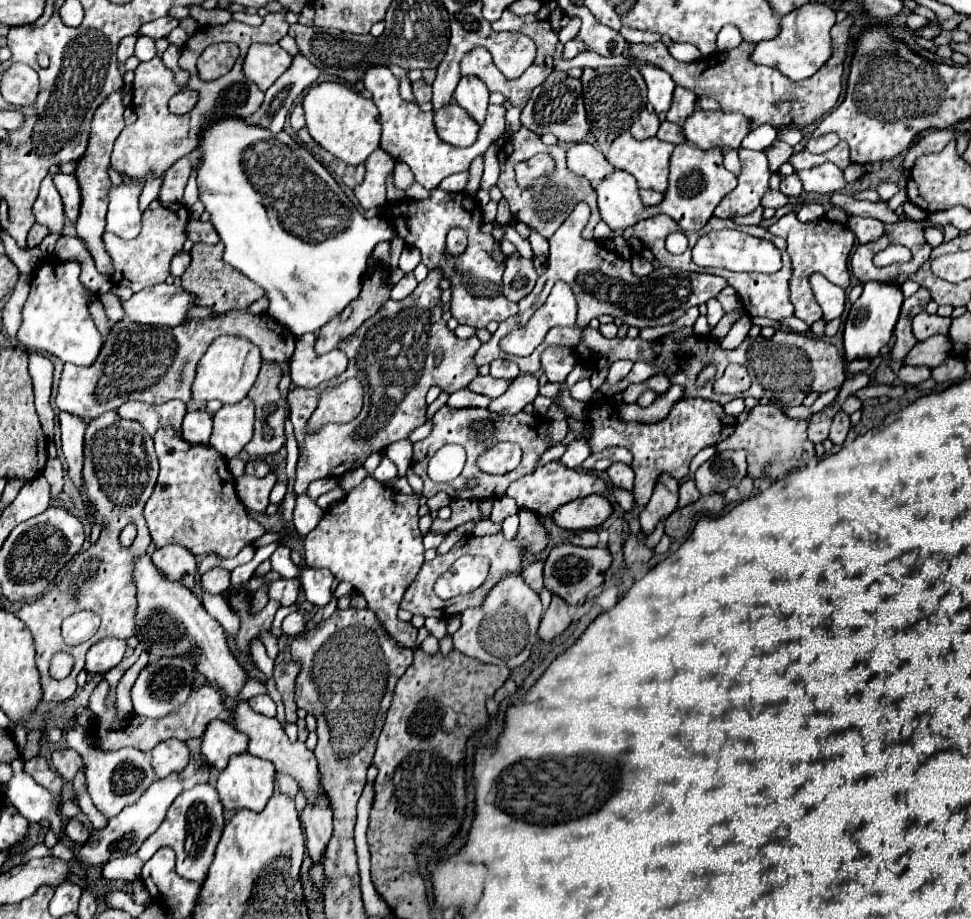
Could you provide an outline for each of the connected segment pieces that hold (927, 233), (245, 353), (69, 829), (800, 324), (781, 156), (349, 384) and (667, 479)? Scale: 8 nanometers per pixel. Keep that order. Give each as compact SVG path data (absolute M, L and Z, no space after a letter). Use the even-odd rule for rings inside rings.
M929 227L924 230L924 236L927 242L934 248L944 241L943 231L938 227Z
M219 336L217 340L213 340L209 350L197 364L197 378L193 382L193 400L201 402L221 400L223 404L237 404L247 396L247 392L255 384L259 368L261 368L261 354L257 346L245 342L245 338Z
M71 818L69 822L67 822L67 826L65 826L65 834L71 838L71 842L75 842L77 846L81 846L83 842L87 842L87 838L89 838L89 830L87 830L87 826L83 824L83 822L79 822L77 818Z
M796 317L785 318L780 321L782 327L789 328L790 330L798 333L805 333L809 330L809 326L802 320Z
M777 140L765 153L767 155L769 169L774 173L779 170L783 163L787 162L793 153L793 147L783 141Z
M347 380L335 388L329 388L313 414L313 430L329 424L348 423L357 418L363 406L363 386L359 380Z
M669 474L659 476L651 500L639 514L639 522L645 534L651 534L655 524L661 518L667 518L677 508L677 490L679 490L679 480L675 480Z

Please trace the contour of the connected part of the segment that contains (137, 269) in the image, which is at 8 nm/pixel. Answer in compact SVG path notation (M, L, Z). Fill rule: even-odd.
M153 200L143 212L143 226L137 238L121 240L119 236L105 232L105 250L113 260L113 286L129 286L133 292L139 292L147 286L165 282L169 276L171 258L183 250L183 244L187 240L187 222L189 212L183 204L163 204L159 200Z

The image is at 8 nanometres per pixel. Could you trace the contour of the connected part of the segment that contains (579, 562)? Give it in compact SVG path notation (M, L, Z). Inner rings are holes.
M571 544L555 546L545 560L545 586L551 594L561 596L567 604L583 604L587 594L603 584L605 572L611 566L611 554L605 548L579 548Z

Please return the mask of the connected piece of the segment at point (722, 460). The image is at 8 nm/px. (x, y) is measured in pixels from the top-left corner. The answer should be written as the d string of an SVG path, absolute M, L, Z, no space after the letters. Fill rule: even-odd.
M731 450L725 454L715 454L695 472L695 482L701 494L725 492L729 486L739 484L747 474L745 450Z

